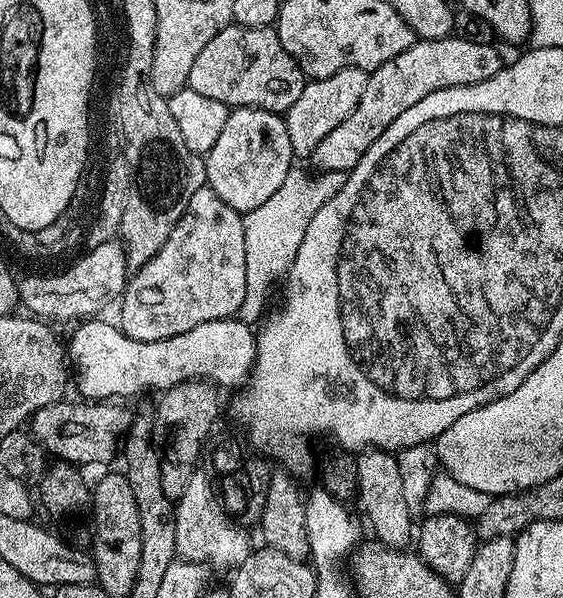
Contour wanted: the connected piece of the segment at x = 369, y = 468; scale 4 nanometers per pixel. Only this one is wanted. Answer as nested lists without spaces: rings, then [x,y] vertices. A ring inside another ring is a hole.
[[[377,448],[367,449],[357,455],[359,488],[357,503],[362,504],[375,532],[375,539],[390,549],[405,549],[414,536],[414,514],[404,500],[404,484],[398,459],[393,453]]]

